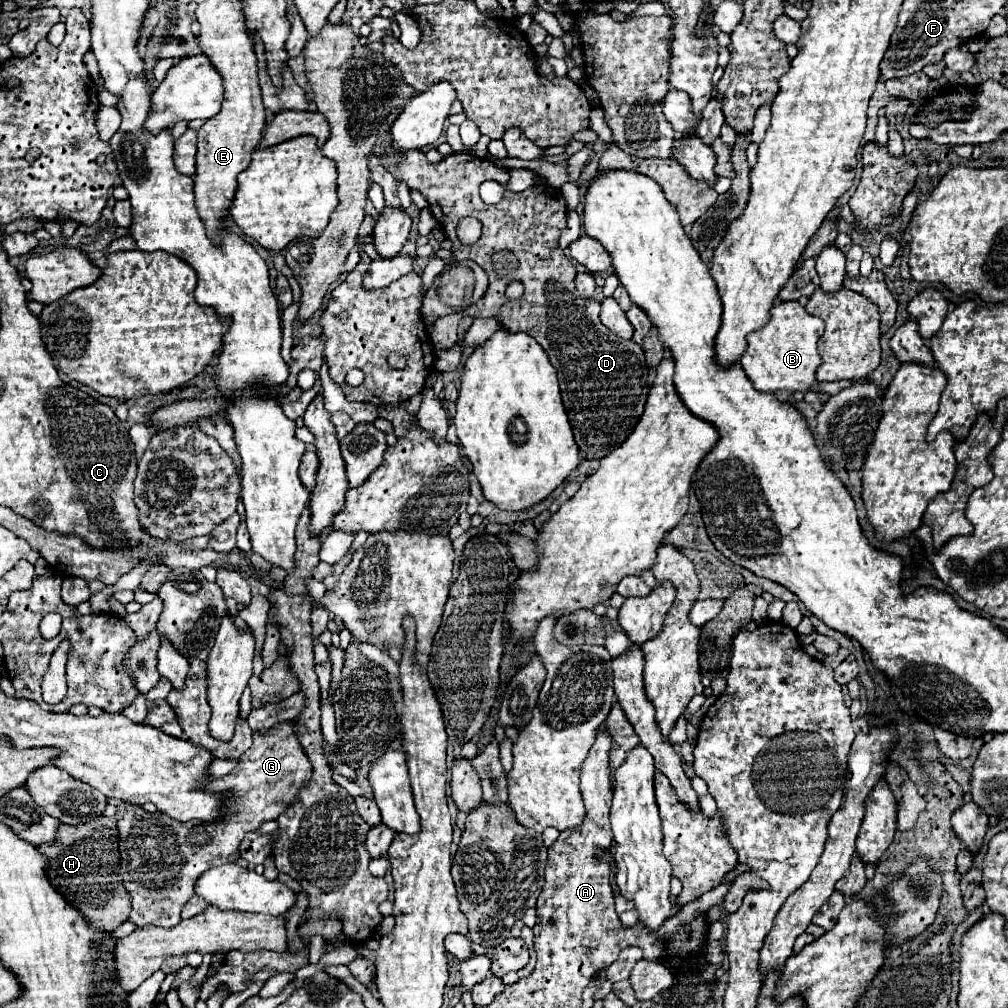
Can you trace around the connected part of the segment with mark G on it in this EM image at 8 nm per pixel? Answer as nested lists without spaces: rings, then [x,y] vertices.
[[[281,721],[275,727],[267,731],[253,733],[253,745],[237,759],[237,765],[231,773],[215,779],[207,785],[207,791],[213,793],[233,793],[231,803],[227,805],[227,813],[223,821],[215,823],[179,823],[173,817],[165,813],[147,813],[141,807],[135,805],[119,805],[117,807],[117,827],[119,827],[119,851],[121,851],[121,879],[125,883],[125,889],[129,891],[133,899],[131,909],[131,921],[137,925],[159,925],[159,927],[173,927],[181,921],[179,913],[183,905],[193,895],[195,881],[211,867],[233,863],[239,859],[239,843],[245,837],[245,833],[255,831],[263,821],[277,819],[291,803],[297,801],[297,795],[301,789],[305,789],[311,781],[313,767],[307,765],[309,757],[303,751],[303,745],[293,729],[293,721]]]

